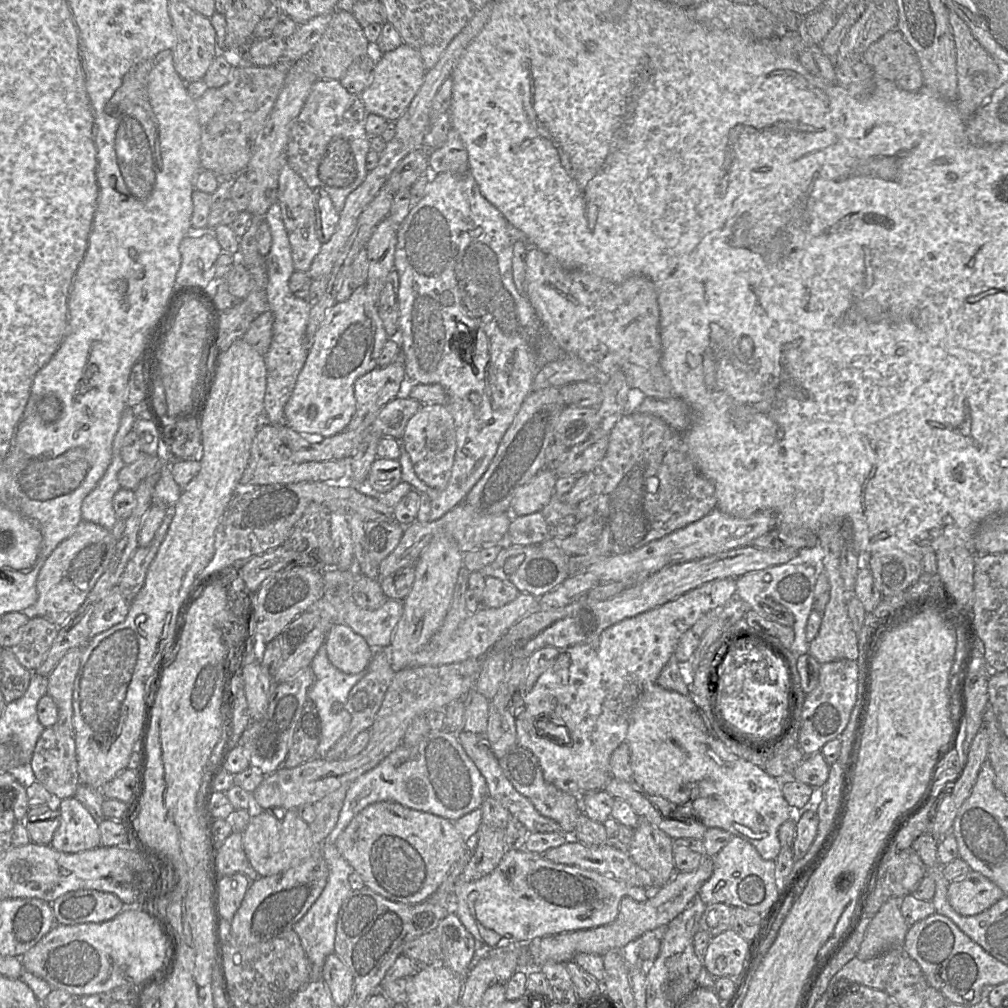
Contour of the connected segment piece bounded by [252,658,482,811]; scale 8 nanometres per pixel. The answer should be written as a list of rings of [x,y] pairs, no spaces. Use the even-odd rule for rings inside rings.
[[[470,658],[441,666],[406,667],[396,671],[369,730],[370,740],[363,751],[352,758],[327,760],[314,757],[294,768],[281,766],[277,771],[266,775],[252,792],[255,808],[264,811],[274,808],[290,810],[305,804],[314,805],[341,786],[350,785],[401,745],[409,724],[416,716],[427,714],[431,710],[444,709],[451,702],[463,699],[474,688],[481,667],[482,658]]]

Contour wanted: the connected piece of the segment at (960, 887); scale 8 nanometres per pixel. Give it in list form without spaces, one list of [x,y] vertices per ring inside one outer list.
[[[972,870],[950,882],[947,890],[949,904],[962,916],[979,914],[1004,896],[1004,892],[995,883]]]

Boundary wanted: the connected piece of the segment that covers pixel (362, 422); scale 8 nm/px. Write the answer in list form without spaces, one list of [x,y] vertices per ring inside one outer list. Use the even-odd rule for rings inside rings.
[[[400,354],[391,364],[376,367],[354,383],[356,411],[345,430],[369,426],[388,402],[394,399],[405,377],[404,358]]]

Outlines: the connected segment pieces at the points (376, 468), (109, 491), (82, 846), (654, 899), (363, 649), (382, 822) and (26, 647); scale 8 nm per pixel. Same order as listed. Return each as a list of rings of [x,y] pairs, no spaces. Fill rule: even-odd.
[[[376,458],[368,472],[364,486],[359,490],[365,494],[388,492],[401,482],[401,467],[397,460]]]
[[[126,406],[113,439],[111,462],[96,487],[82,502],[82,520],[98,524],[109,531],[117,522],[112,501],[121,488],[118,473],[126,465],[121,458],[121,448],[124,438],[129,431],[133,430],[135,421],[132,407]]]
[[[75,797],[57,800],[60,823],[51,847],[59,852],[78,853],[101,846],[98,824]]]
[[[703,856],[700,865],[691,872],[676,872],[673,878],[659,889],[648,889],[650,897],[645,902],[637,902],[631,898],[622,899],[619,914],[610,924],[583,930],[575,930],[534,938],[534,941],[523,944],[522,954],[518,959],[519,969],[537,969],[547,962],[567,963],[577,954],[589,953],[604,955],[610,950],[619,950],[629,942],[634,942],[642,934],[654,929],[663,929],[698,895],[701,886],[713,873],[712,857]]]
[[[333,623],[324,643],[329,661],[346,674],[367,669],[373,649],[365,639],[344,623]]]
[[[392,801],[376,802],[364,808],[336,841],[339,852],[362,876],[366,887],[391,901],[407,904],[425,902],[433,895],[454,864],[469,850],[469,845],[470,840],[462,838],[454,822]]]
[[[31,616],[11,650],[23,667],[34,672],[43,662],[58,632],[58,626],[47,619]]]

